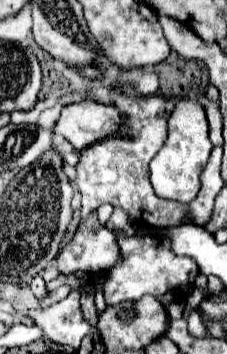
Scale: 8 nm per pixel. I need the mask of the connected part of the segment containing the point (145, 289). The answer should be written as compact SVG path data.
M123 232L117 234L117 244L121 252L121 260L113 268L101 274L91 274L91 280L103 276L103 296L107 306L119 304L123 300L137 300L145 294L155 296L163 306L173 302L173 300L185 300L189 292L193 290L195 276L199 272L197 264L185 256L173 256L169 248L169 240L155 236L155 234L145 234L145 236L125 236Z

